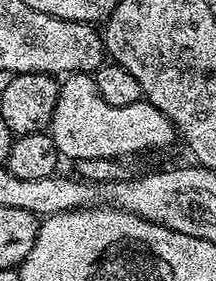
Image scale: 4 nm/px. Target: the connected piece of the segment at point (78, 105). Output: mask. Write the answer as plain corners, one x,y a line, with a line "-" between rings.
70,73
61,80
58,88
58,100
48,134
54,138
59,156
66,158
67,155
70,161
84,158
118,161
122,159
121,155
138,155
141,151
158,151
161,147
168,146
173,139
176,139
176,128
166,115
157,111
151,103
143,101
136,105
124,105
123,107
108,105
108,101
104,101
104,97
96,93
96,85
89,74

